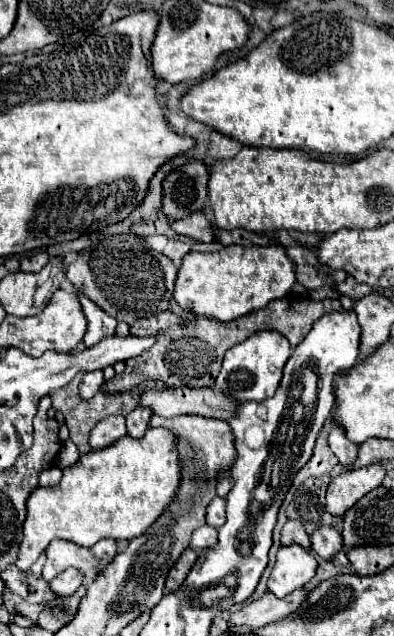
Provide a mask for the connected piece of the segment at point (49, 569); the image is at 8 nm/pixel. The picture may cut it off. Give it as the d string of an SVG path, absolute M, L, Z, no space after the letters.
M112 538L100 540L92 548L82 548L82 546L76 546L72 542L64 542L64 540L54 540L46 548L48 560L44 564L42 578L46 582L50 582L70 566L80 568L86 574L94 574L94 568L88 568L88 566L96 566L96 570L98 570L98 566L102 562L108 564L114 554L116 554L116 542Z

